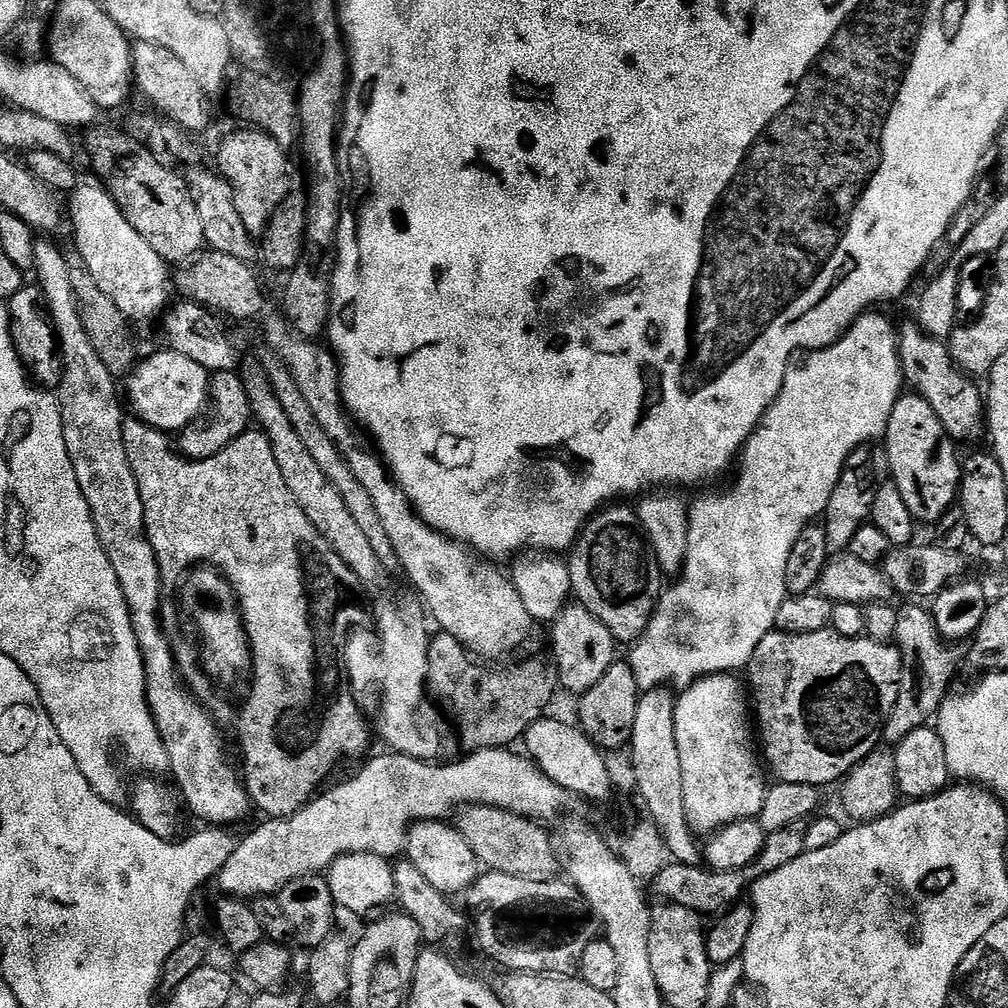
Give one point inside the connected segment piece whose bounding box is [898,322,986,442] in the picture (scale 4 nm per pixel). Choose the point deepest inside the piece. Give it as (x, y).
(929, 372)

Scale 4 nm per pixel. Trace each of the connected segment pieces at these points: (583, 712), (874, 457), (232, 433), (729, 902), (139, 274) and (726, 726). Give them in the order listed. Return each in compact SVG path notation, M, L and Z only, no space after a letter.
M617 662L606 670L606 675L584 696L579 697L580 719L578 724L589 737L605 753L611 754L619 748L627 749L632 743L634 734L634 717L638 714L638 702L642 690L638 686L638 678L634 678L631 663Z
M883 443L859 444L850 454L850 458L846 458L846 466L838 478L838 486L834 486L834 494L830 494L830 502L822 517L829 549L844 550L851 545L854 534L858 534L862 525L869 523L874 510L874 498L878 498L878 490L889 483L889 480L888 451Z
M235 371L211 373L207 405L199 418L187 424L179 433L178 451L188 460L214 458L214 454L222 454L222 450L230 447L243 432L249 431L253 420L243 379Z
M800 824L782 826L782 830L774 830L767 833L762 850L754 862L750 862L746 867L739 868L733 872L713 872L707 866L695 868L673 862L666 866L654 881L654 888L661 897L661 901L686 906L690 910L699 912L701 917L715 917L717 914L727 912L733 905L741 899L740 895L749 891L750 885L758 878L766 874L774 874L774 870L779 870L781 866L786 866L789 862L794 862L804 852L804 828Z
M96 182L91 183L81 183L71 193L72 201L66 204L71 227L72 224L76 227L76 248L84 259L81 260L83 268L129 321L152 320L156 315L159 317L170 304L169 265L161 256L154 254L150 242L146 242L146 238L142 238L142 234L138 234L130 222L126 222L122 210L107 188Z
M732 674L703 676L689 688L683 689L676 701L676 737L678 754L682 758L682 790L686 790L686 818L689 828L696 834L711 834L727 824L759 817L770 787L769 781L764 781L765 769L754 743L750 700L745 685L741 681L740 685L736 679Z

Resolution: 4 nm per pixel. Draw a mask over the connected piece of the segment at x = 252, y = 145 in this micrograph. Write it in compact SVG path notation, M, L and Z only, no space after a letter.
M252 126L245 127L245 129L245 132L230 133L221 142L220 153L216 156L217 166L215 165L215 167L218 169L219 175L232 186L234 206L242 218L242 223L246 225L246 230L253 238L260 238L268 231L268 224L274 218L278 206L282 206L284 199L294 191L292 164L288 161L289 153L282 146L278 146L278 142L274 142L274 138L270 138Z

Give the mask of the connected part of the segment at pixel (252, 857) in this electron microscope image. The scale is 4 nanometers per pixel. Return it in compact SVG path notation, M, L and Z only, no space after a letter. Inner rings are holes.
M508 748L469 751L465 760L456 760L453 764L419 760L393 751L389 751L387 755L376 756L373 760L365 759L365 764L357 770L356 776L350 777L345 784L321 791L305 808L292 816L277 820L265 819L265 824L258 825L245 840L243 837L237 843L234 854L230 854L230 862L226 862L226 866L220 871L218 883L224 891L221 893L232 898L276 896L290 882L301 880L304 876L327 873L339 856L372 852L375 856L385 858L399 857L407 849L408 829L412 825L421 820L447 821L457 810L467 808L470 804L498 806L530 820L549 822L570 801L568 791L548 778L527 755L515 756Z

